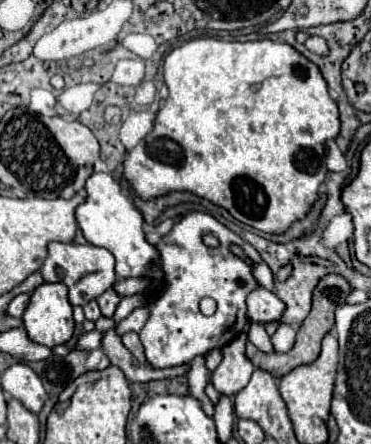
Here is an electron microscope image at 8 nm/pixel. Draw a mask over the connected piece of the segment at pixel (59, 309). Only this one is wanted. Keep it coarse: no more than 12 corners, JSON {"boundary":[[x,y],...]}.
{"boundary":[[42,283],[22,321],[46,347],[74,335],[66,285]]}

